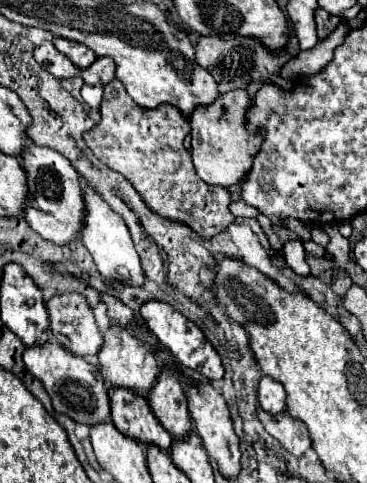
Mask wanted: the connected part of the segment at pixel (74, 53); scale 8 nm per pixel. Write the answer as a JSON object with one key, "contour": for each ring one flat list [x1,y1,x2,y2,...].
{"contour":[[53,36,53,44,59,52,63,52,73,64,77,64,79,68,87,68,95,62,95,52,91,52,87,46,79,44,79,42,71,42,67,38,61,38,61,36]]}

